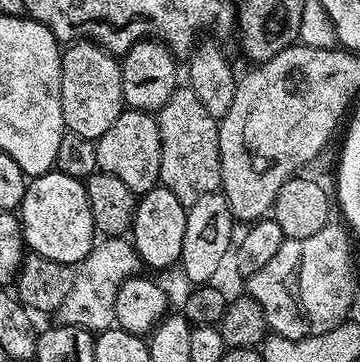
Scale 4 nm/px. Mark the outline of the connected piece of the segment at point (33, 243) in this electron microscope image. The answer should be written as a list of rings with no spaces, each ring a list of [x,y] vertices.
[[[57,169],[38,175],[28,185],[17,217],[23,228],[26,249],[49,260],[78,264],[96,245],[97,231],[93,224],[93,212],[89,208],[86,185],[80,179],[63,175]]]

